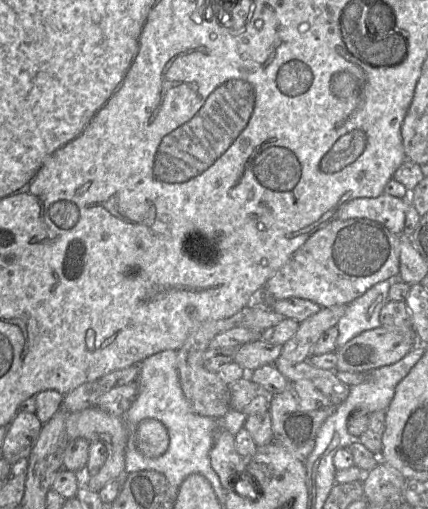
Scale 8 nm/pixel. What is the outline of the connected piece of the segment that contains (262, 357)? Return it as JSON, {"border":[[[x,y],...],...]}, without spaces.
{"border":[[[261,337],[237,348],[233,362],[247,372],[267,364],[274,364],[280,357],[283,345],[272,344]]]}

